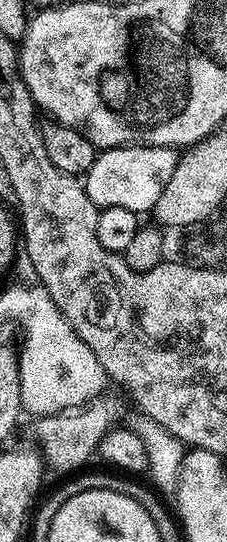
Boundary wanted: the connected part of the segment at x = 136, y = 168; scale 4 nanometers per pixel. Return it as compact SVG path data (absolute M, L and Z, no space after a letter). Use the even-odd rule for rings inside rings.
M107 147L94 156L92 169L84 176L86 192L99 209L119 207L139 213L153 212L164 185L176 173L179 152L173 147Z

